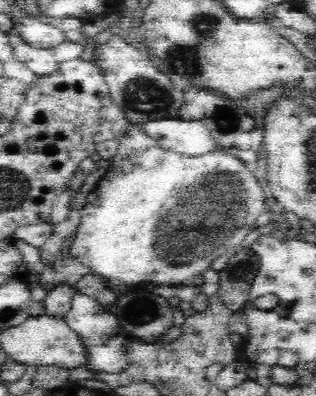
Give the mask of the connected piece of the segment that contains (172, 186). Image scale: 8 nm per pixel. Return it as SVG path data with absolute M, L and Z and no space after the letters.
M132 122L118 142L116 155L109 159L108 172L79 212L81 222L68 248L70 258L105 280L120 280L130 286L144 282L158 287L187 284L192 278L203 276L223 254L235 253L258 216L268 209L262 187L235 156L220 152L194 157L178 154L160 147L138 123Z

